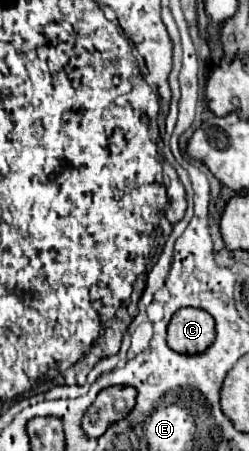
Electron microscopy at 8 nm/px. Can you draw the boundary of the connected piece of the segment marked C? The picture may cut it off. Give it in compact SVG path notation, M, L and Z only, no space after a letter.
M179 309L167 327L167 345L177 353L201 353L215 337L215 321L203 309Z

